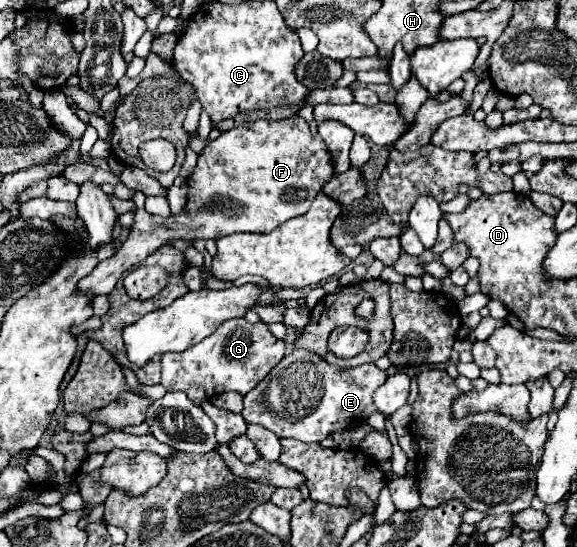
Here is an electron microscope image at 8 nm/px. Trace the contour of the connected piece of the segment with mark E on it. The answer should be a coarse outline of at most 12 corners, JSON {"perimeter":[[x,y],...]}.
{"perimeter":[[294,349],[242,417],[320,443],[362,425],[388,373]]}

